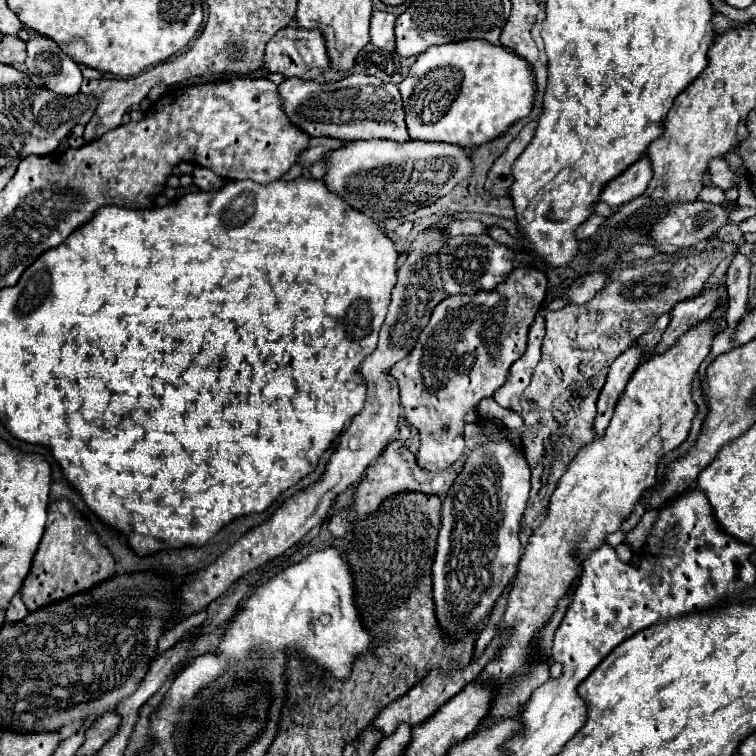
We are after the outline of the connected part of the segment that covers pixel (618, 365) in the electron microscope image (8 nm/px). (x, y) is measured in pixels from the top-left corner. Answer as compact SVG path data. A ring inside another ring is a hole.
M632 343L612 365L610 365L610 371L608 371L608 379L606 379L606 385L598 397L598 415L596 415L596 421L594 421L594 431L596 435L604 435L610 419L612 419L612 413L614 413L614 407L630 379L630 375L636 371L638 363L642 361L644 357L644 351Z

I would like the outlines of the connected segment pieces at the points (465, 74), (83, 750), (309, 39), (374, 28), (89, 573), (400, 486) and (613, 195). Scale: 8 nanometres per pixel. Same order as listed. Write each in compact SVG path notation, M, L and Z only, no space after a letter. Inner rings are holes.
M466 39L440 47L430 47L424 55L418 55L404 81L398 85L410 139L418 141L440 141L474 149L500 137L512 123L524 119L534 103L534 75L524 59L516 53L492 45L482 39Z
M108 711L108 715L100 715L100 719L96 719L86 729L86 741L78 749L78 755L94 755L118 731L118 725L120 725L120 715L116 711Z
M298 27L280 29L264 49L264 69L270 73L280 73L284 77L300 79L314 79L322 75L324 71L330 69L324 35L318 29L298 29Z
M374 11L370 19L370 39L378 49L384 49L388 53L394 51L394 21L396 15L384 13L384 11Z
M52 501L48 507L48 523L36 555L30 575L22 587L22 601L28 611L36 611L46 603L56 603L68 595L78 595L78 591L88 591L104 579L116 575L116 563L110 551L100 543L96 533L90 529L90 523L74 509L68 501ZM54 569L54 571L52 571Z
M392 441L388 443L388 447L382 451L380 459L376 463L372 463L372 467L368 467L368 475L366 479L360 483L356 495L354 495L354 507L348 511L348 513L336 513L330 521L328 521L328 529L334 537L344 537L348 533L348 517L366 517L370 515L372 511L376 511L380 507L380 503L386 499L386 497L392 497L396 493L402 493L402 491L422 491L422 493L432 493L432 495L438 495L438 497L444 497L444 493L452 487L454 479L456 479L456 469L460 473L460 467L464 465L464 457L460 457L452 467L444 469L444 489L442 485L436 485L436 479L440 477L438 473L432 473L432 471L424 471L414 455L404 447L404 443L400 441Z
M644 155L640 161L636 161L620 177L616 177L614 181L610 181L602 189L600 201L606 201L612 209L618 209L624 203L640 197L646 191L650 179L652 179L652 163Z

